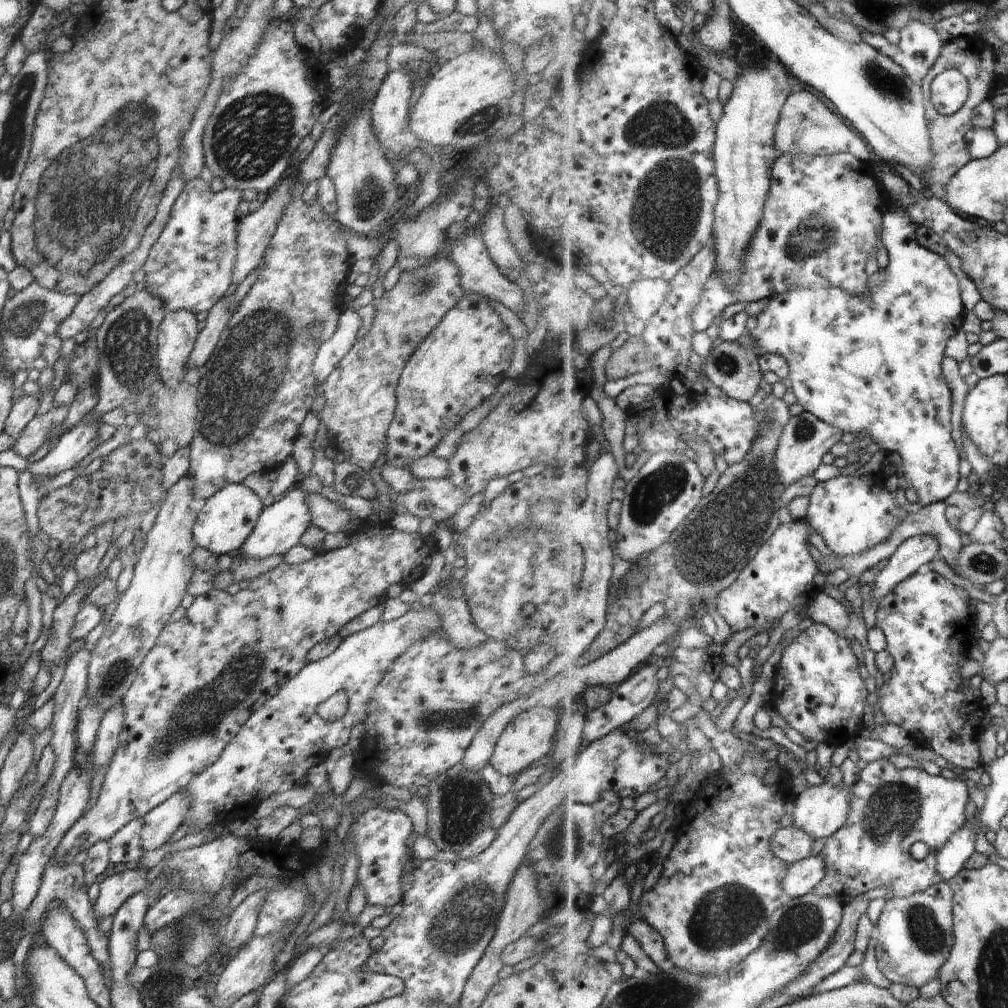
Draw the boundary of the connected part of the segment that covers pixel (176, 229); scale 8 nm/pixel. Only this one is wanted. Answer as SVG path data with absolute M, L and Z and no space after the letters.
M201 177L185 182L166 226L142 266L146 289L160 297L170 311L208 312L228 292L237 257L236 208L244 192L226 187L213 193Z

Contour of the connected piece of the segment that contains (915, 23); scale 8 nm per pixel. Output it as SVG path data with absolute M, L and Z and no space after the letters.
M914 19L899 30L902 42L900 54L894 57L915 83L922 83L943 53L945 42L934 25L924 19Z

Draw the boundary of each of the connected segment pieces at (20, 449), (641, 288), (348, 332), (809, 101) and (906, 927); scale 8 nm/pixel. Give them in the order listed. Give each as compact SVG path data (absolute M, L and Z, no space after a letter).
M69 406L51 408L47 414L33 418L16 439L13 451L28 458L44 442L50 428L65 422Z
M642 279L628 291L628 306L638 319L648 323L667 301L671 288L666 279Z
M347 309L341 311L337 320L337 327L327 341L319 347L313 362L313 373L317 386L330 376L338 366L338 362L350 352L352 345L357 341L356 334L360 328L361 319L357 311Z
M812 90L794 93L786 103L781 123L778 125L776 144L779 151L790 154L811 154L812 156L852 153L860 160L871 164L883 160L872 148L866 137L859 131L852 130L844 117L830 110L830 106Z
M942 881L931 886L924 892L916 893L909 897L894 896L886 904L880 919L878 920L878 946L876 957L879 968L883 974L893 983L905 984L921 989L940 976L942 967L953 954L955 945L955 890L951 881Z

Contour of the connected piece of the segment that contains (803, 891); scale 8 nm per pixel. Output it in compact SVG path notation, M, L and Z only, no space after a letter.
M820 854L795 862L783 880L788 898L814 893L828 879L829 872L829 862Z

